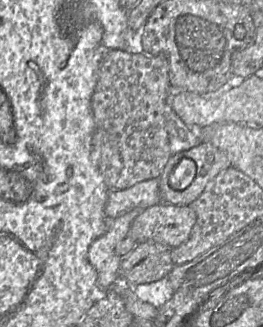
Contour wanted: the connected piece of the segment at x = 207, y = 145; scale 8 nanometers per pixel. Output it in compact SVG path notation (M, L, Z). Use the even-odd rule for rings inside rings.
M202 142L187 151L172 154L159 179L159 193L162 203L171 205L189 205L206 189L208 184L222 171L231 167L224 151L210 142ZM187 158L194 162L195 176L189 186L183 190L170 187L169 177L180 160Z

